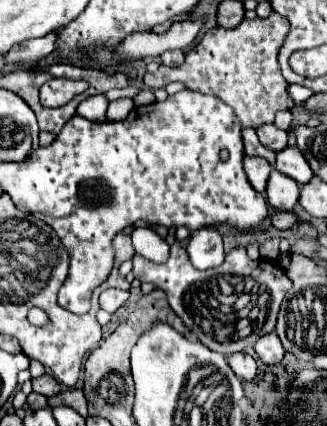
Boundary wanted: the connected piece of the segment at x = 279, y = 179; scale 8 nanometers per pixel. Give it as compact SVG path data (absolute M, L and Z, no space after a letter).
M273 169L267 181L265 195L267 195L267 203L273 209L291 211L299 199L299 183Z

